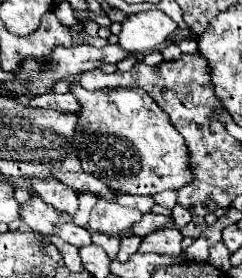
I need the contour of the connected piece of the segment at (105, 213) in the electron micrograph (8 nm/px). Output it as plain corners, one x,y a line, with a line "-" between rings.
98,199
98,203
92,207
88,227
90,231
122,235
140,219
142,219
142,213
138,209
130,209
106,199

